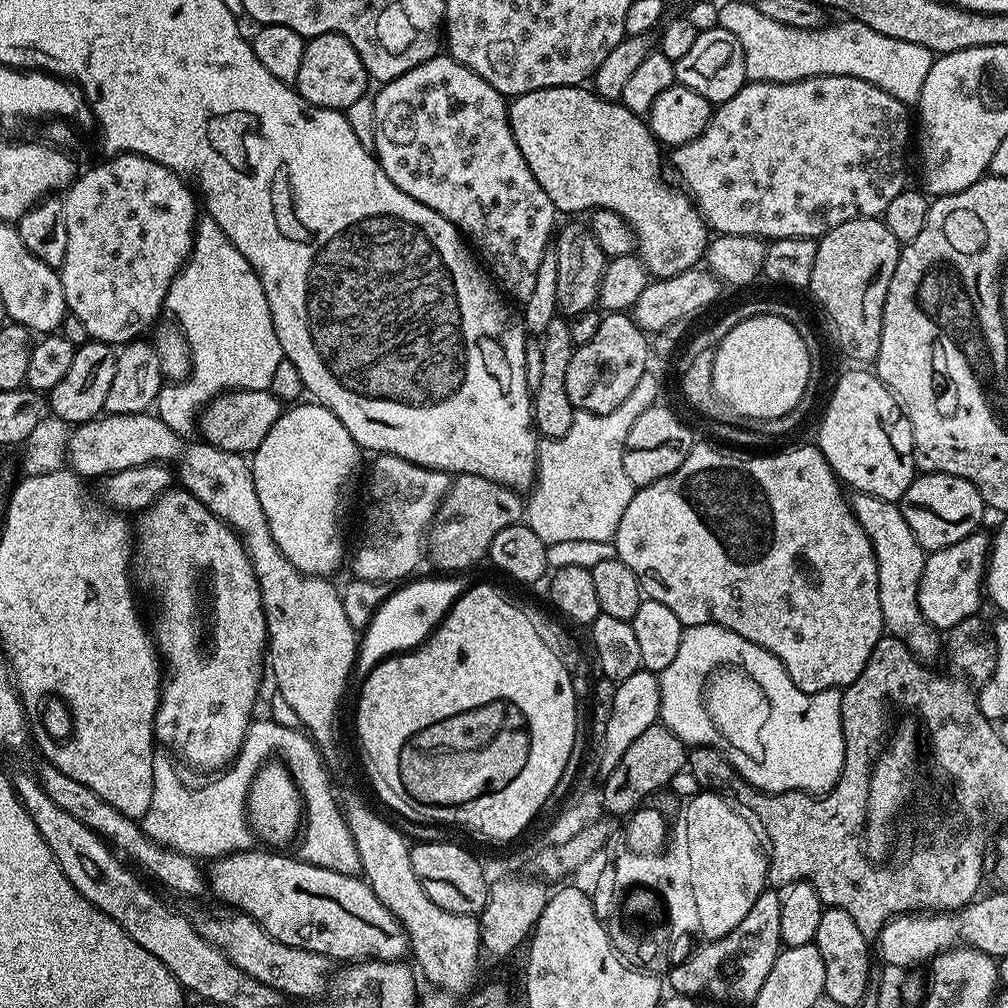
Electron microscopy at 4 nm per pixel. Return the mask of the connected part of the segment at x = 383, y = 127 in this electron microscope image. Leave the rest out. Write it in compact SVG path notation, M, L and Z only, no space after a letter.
M437 54L435 58L420 63L414 70L407 71L406 74L387 81L381 88L383 89L373 97L375 106L374 154L382 166L386 178L390 178L390 182L398 186L398 190L410 194L410 198L422 202L422 206L430 207L430 210L442 214L444 218L455 225L461 235L473 246L479 257L492 264L490 270L493 277L497 280L499 287L511 299L516 298L518 302L528 300L537 282L538 267L540 267L542 258L551 243L556 228L554 220L558 218L558 213L550 200L550 196L546 194L542 186L539 186L533 171L530 170L521 150L518 149L513 132L510 130L507 99L478 74L446 54Z

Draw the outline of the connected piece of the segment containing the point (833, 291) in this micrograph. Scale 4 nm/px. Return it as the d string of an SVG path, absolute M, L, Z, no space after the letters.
M875 216L847 220L819 237L808 288L832 319L840 348L852 360L875 361L878 342L882 338L886 290L890 290L890 278L894 278L894 266L898 266L901 247L900 240L890 234L883 219Z

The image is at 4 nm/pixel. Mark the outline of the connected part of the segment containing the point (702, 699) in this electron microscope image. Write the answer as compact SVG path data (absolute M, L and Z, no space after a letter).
M699 624L693 628L685 627L684 637L678 646L678 655L674 662L666 666L664 672L659 673L660 678L660 720L665 728L673 732L685 746L699 746L701 748L716 748L726 759L742 774L746 782L750 782L761 792L807 792L809 794L823 794L829 792L840 781L844 769L844 731L840 717L841 689L831 688L825 692L803 692L794 686L790 674L778 662L774 654L762 650L754 642L726 630L720 624Z

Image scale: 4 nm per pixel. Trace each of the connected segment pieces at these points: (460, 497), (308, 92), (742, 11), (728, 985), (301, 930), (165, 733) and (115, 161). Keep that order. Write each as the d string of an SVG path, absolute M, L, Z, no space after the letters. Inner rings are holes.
M469 472L457 475L453 479L440 509L436 511L436 517L432 520L432 526L426 541L426 552L440 568L445 568L445 573L456 574L461 570L468 570L471 564L476 564L487 557L490 542L494 542L494 534L498 530L506 530L506 526L514 526L524 520L525 501L520 500L521 493L515 488L508 488L505 484L494 482L485 476L470 474Z
M331 32L311 37L305 43L302 67L298 70L294 85L305 104L313 108L347 110L354 102L366 96L368 84L370 85L370 77L366 66L362 66L358 50L350 45L344 35Z
M720 4L719 27L730 30L738 42L742 42L742 54L746 58L746 74L749 81L762 82L794 82L815 76L849 76L862 78L862 82L870 82L878 86L878 90L886 90L903 104L915 105L922 94L922 82L926 82L926 74L930 74L930 66L934 53L926 50L926 46L914 46L914 42L902 42L898 38L886 38L886 34L878 34L878 30L870 30L862 22L851 18L841 19L837 28L821 26L818 28L795 28L782 26L782 22L774 22L774 18L766 18L749 4Z
M765 890L758 894L754 906L750 906L746 918L738 922L732 933L708 940L705 948L697 947L684 962L667 969L667 987L669 984L677 996L713 996L716 1000L729 1000L732 1004L751 1005L758 990L762 990L762 982L766 982L766 974L770 974L770 966L774 966L774 958L778 958L782 947L778 930L782 915L780 897L781 893L776 890Z
M251 847L246 852L231 852L229 856L217 856L211 861L212 865L206 868L206 884L218 899L226 904L230 904L237 913L249 916L258 921L266 930L266 934L270 934L274 938L278 938L278 942L286 942L286 946L298 946L302 950L310 950L328 957L333 962L359 962L362 960L399 960L405 959L410 952L408 942L408 934L404 931L404 927L400 920L395 917L394 913L379 901L378 895L374 894L374 890L368 884L368 881L360 876L351 876L350 874L338 874L338 870L326 870L322 866L314 866L310 862L297 858L295 855L283 856L280 850L264 850L268 852L258 852L257 847Z
M173 486L163 492L150 507L139 513L137 524L134 524L134 564L144 568L144 580L152 588L160 588L160 617L154 624L154 643L162 657L162 687L160 689L160 704L156 707L156 717L152 727L152 735L157 745L165 744L167 751L173 757L185 760L192 768L197 768L204 774L216 774L228 767L240 752L242 742L246 738L248 728L252 725L256 708L256 695L260 692L260 679L266 676L266 649L268 647L268 627L262 606L262 594L258 586L258 578L254 566L241 540L232 527L220 520L194 494Z
M122 152L99 162L97 168L81 171L63 193L66 258L58 271L68 312L82 321L89 337L104 344L123 346L143 337L140 335L161 319L160 311L165 311L170 282L192 253L198 200L181 176L137 152Z

